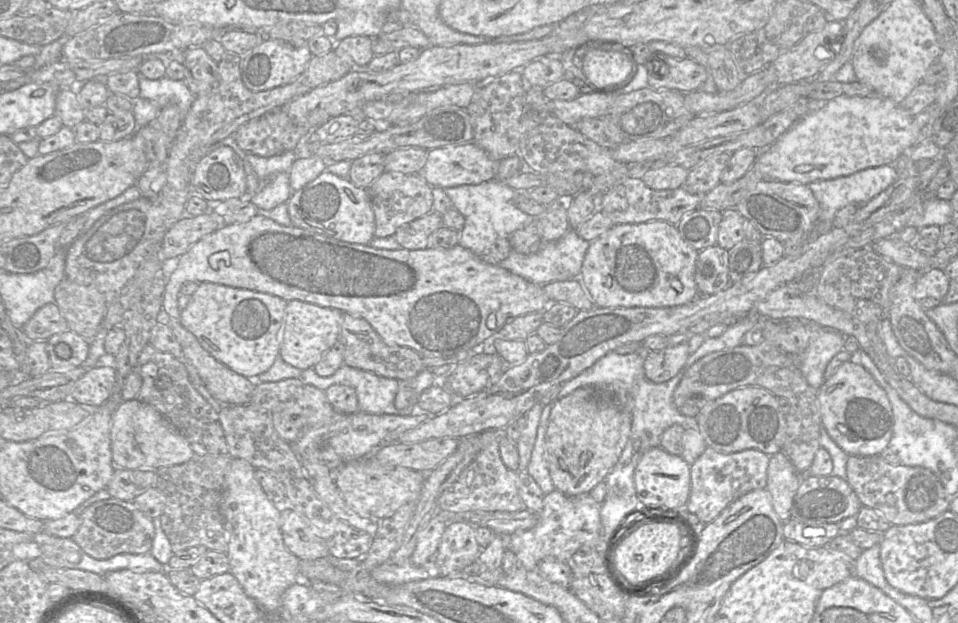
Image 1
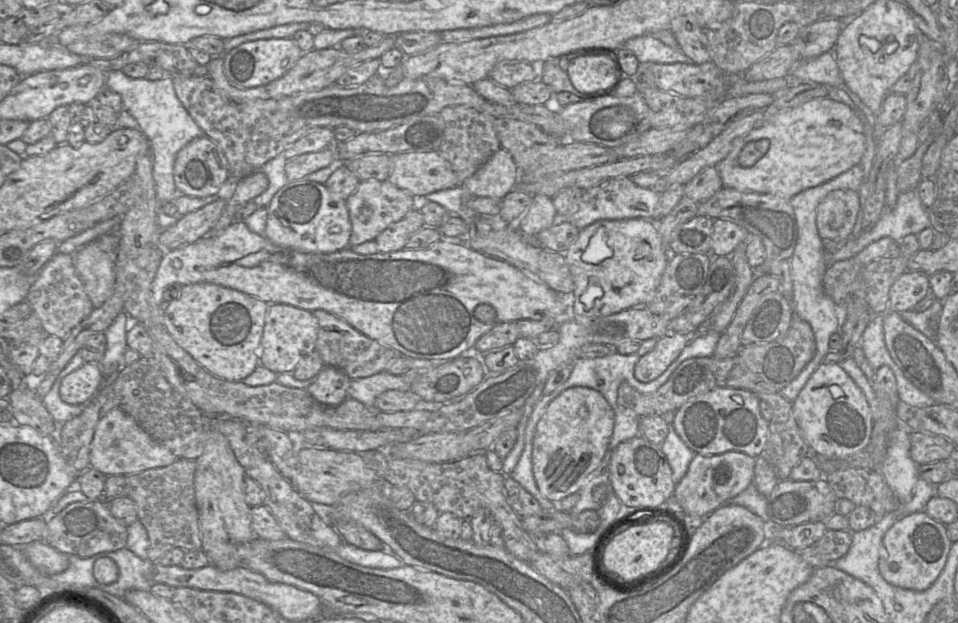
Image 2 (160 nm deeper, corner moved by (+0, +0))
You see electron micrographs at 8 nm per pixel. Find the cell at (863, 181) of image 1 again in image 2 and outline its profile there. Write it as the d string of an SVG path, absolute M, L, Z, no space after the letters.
M861 165L853 166L835 178L815 187L803 190L789 199L794 210L797 225L798 239L790 258L790 274L792 278L792 304L793 310L799 317L807 322L815 337L815 353L810 362L801 373L780 393L790 402L798 396L813 372L824 362L824 357L829 352L829 338L837 332L838 320L836 316L836 303L824 292L823 278L828 268L826 263L825 241L820 237L816 225L816 208L825 196L834 190L859 191L865 178L865 171Z

